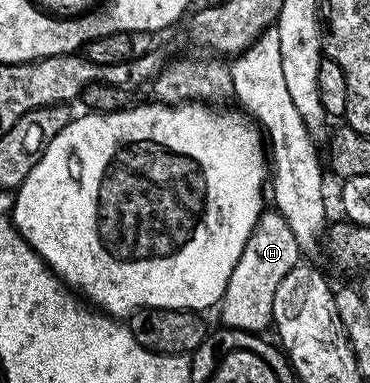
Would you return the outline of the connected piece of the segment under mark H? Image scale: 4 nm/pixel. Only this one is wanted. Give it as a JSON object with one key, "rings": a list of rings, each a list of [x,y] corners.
{"rings":[[[262,210],[259,221],[255,225],[255,229],[251,233],[251,237],[231,273],[231,277],[227,281],[227,289],[221,298],[219,312],[221,311],[221,319],[225,322],[222,324],[230,331],[264,332],[264,327],[268,328],[273,321],[275,291],[279,289],[279,281],[283,281],[283,277],[287,277],[287,273],[291,273],[291,269],[295,269],[297,264],[302,262],[302,259],[303,253],[295,241],[295,233],[291,233],[291,225],[287,225],[287,221],[277,210]]]}

